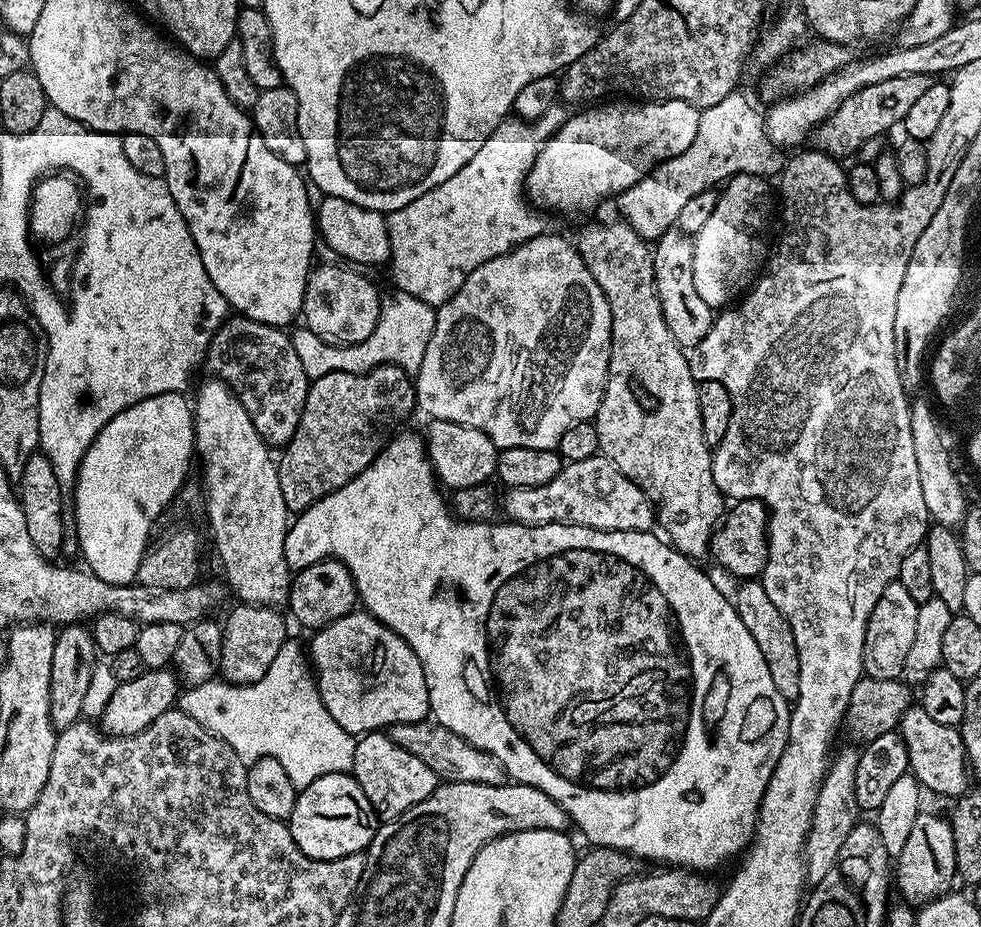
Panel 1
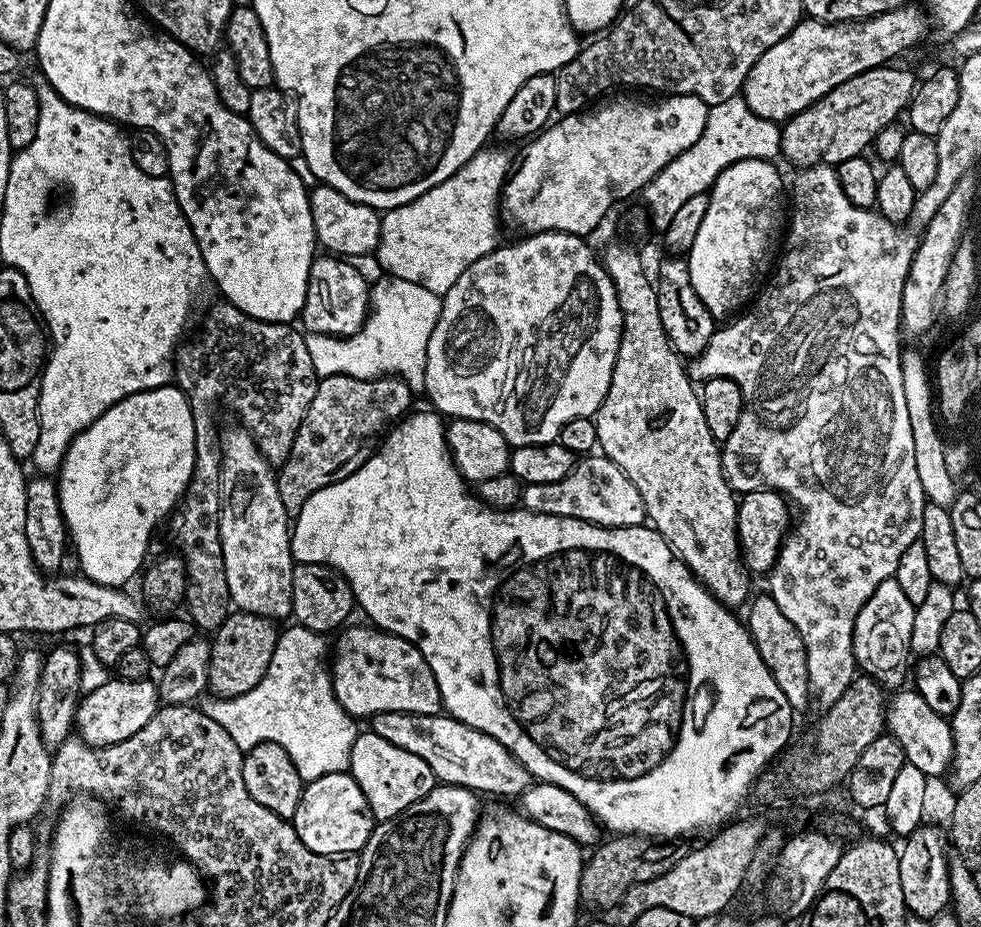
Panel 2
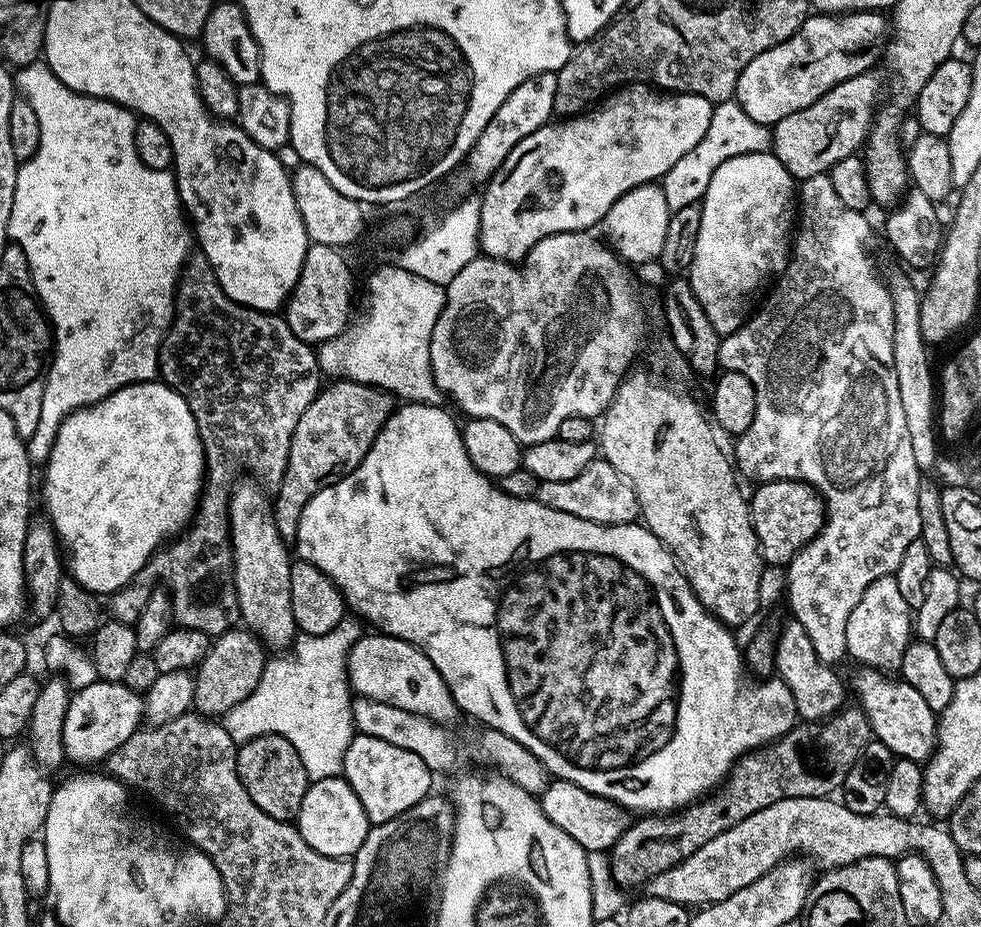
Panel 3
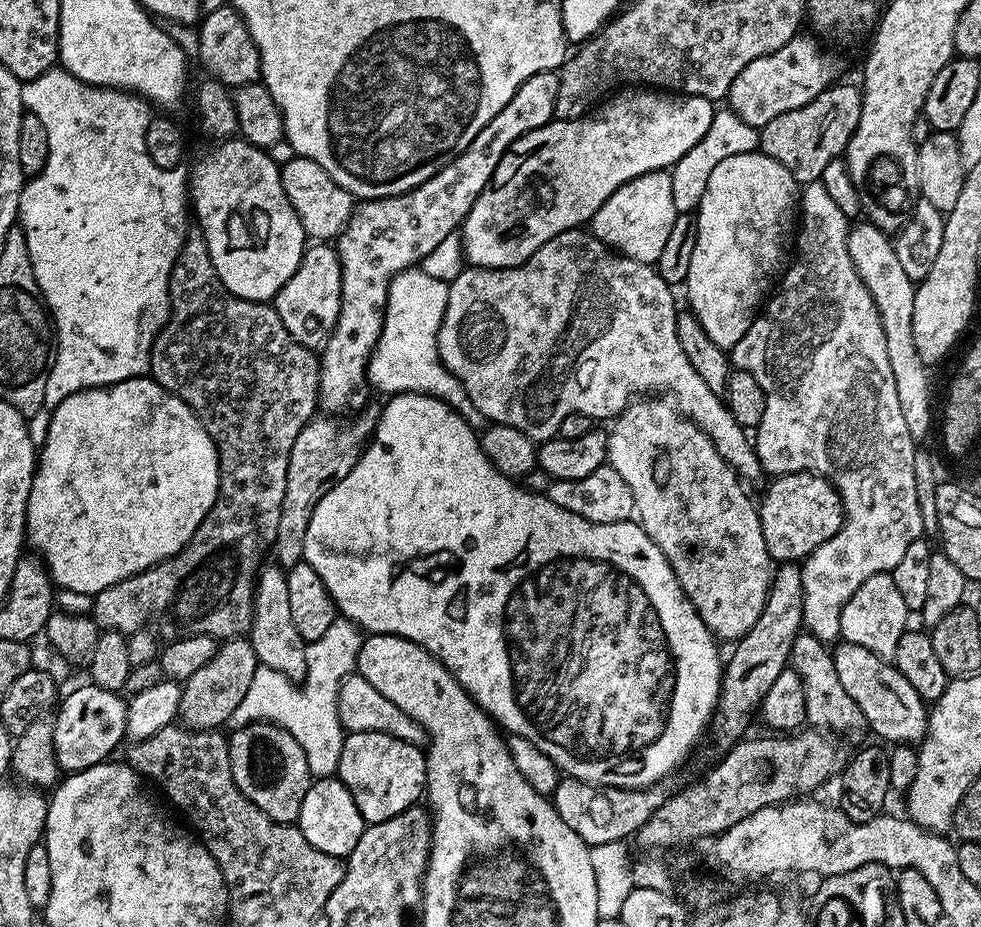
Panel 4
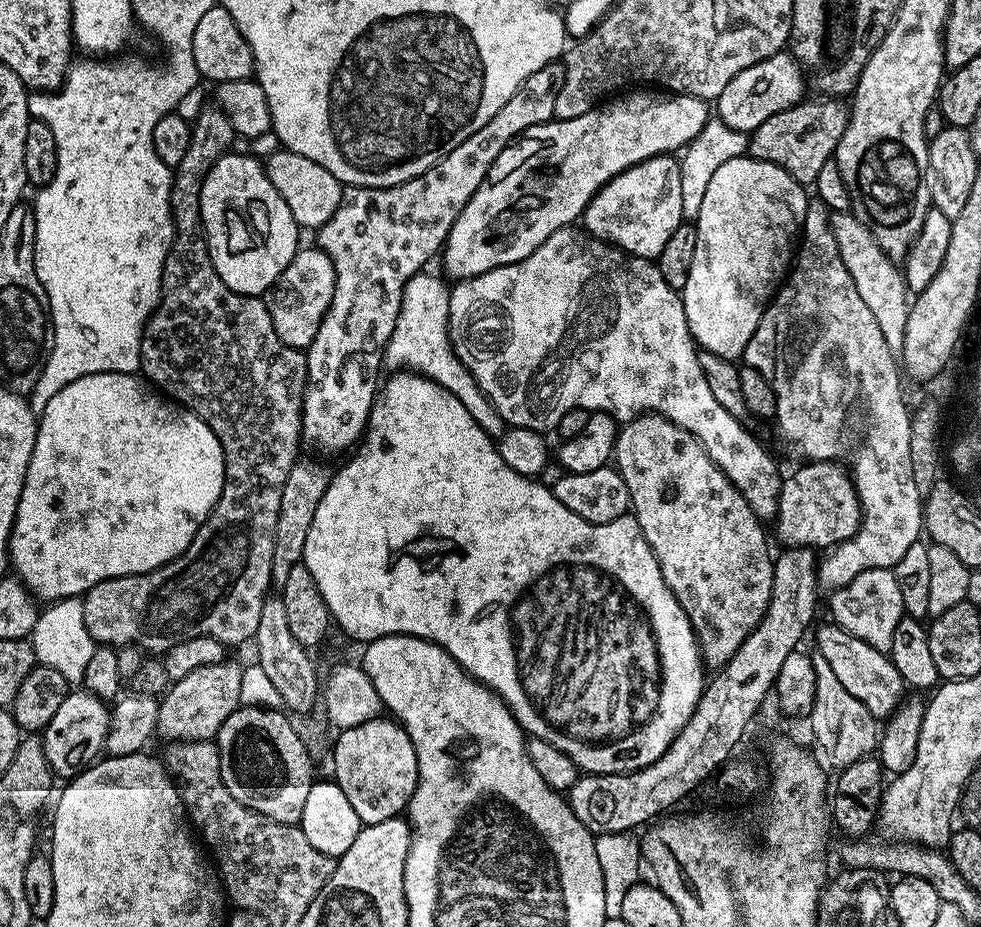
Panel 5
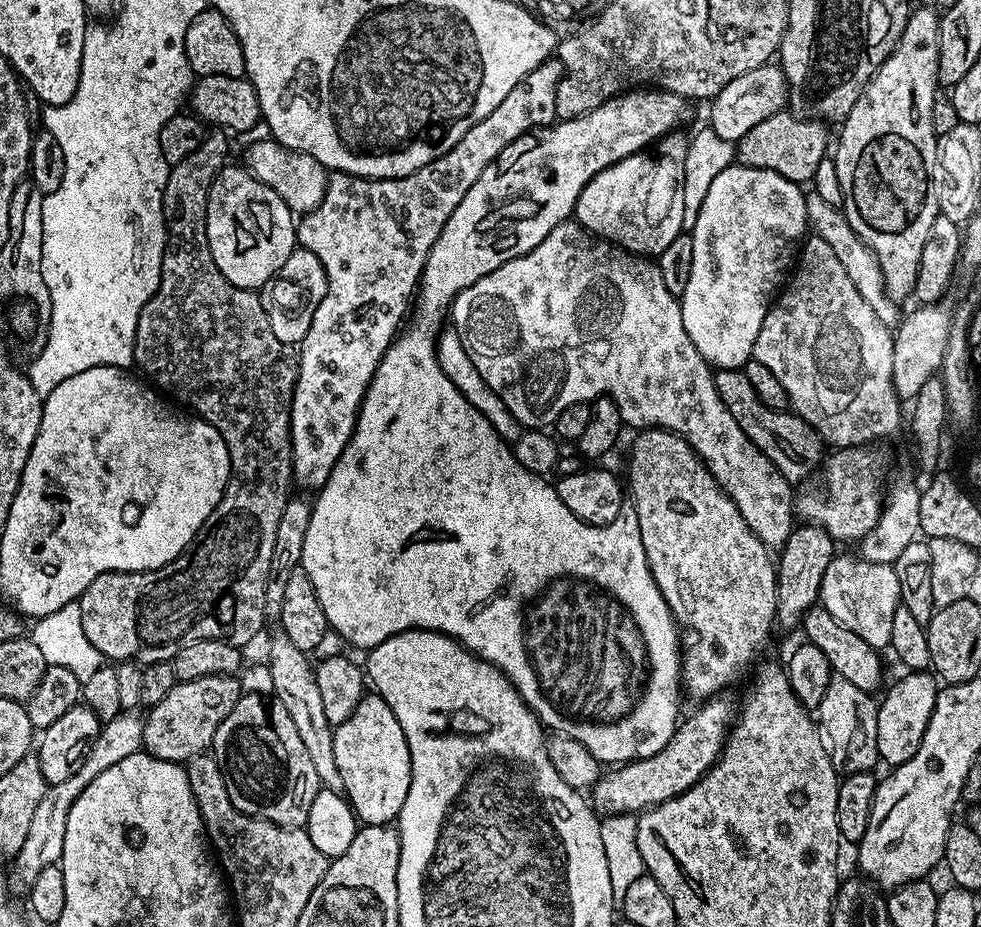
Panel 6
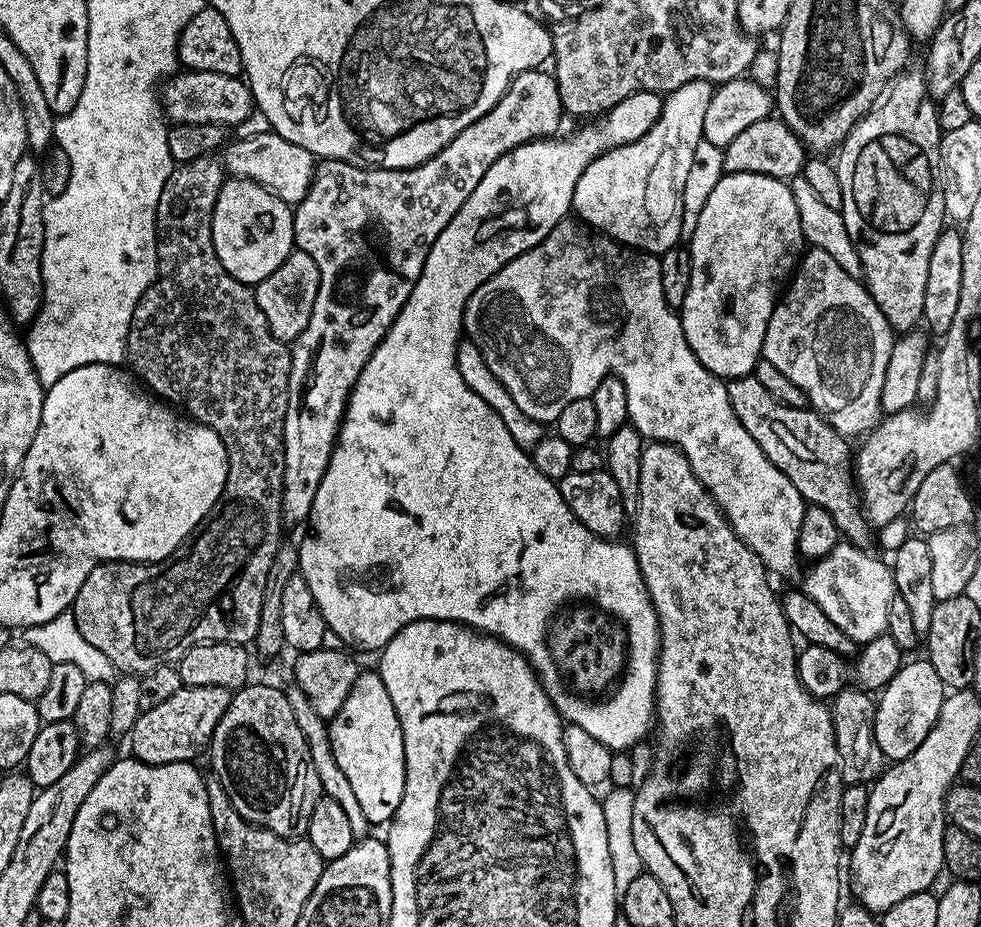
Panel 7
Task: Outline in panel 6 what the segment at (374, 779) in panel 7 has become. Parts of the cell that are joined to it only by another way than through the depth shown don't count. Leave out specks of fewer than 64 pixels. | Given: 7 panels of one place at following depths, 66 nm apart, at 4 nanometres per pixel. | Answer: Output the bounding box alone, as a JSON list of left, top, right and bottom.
[334,694,412,825]

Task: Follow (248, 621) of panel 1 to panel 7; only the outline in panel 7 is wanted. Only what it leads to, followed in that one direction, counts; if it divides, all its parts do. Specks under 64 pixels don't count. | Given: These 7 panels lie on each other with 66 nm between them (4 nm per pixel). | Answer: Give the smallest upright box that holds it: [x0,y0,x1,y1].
[130,686,232,764]

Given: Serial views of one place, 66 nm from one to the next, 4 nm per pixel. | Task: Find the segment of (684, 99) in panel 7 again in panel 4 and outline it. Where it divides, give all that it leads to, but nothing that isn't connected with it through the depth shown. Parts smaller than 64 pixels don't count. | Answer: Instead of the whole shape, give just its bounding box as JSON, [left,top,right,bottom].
[590,171,677,265]

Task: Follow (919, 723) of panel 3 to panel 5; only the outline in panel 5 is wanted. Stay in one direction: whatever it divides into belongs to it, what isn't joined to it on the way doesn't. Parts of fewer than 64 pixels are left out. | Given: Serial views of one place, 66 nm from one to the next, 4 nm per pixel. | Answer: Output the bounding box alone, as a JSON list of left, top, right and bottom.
[815,622,906,718]

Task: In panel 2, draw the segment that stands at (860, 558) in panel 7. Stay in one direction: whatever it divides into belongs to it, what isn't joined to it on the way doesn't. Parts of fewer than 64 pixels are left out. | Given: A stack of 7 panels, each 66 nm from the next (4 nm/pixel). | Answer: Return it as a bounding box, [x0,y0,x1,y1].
[854,578,916,690]

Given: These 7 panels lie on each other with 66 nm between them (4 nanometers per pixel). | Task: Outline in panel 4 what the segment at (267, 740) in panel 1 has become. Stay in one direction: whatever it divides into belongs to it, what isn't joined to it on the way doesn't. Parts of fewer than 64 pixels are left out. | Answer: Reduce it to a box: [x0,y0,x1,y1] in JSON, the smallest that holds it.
[230,615,365,777]

